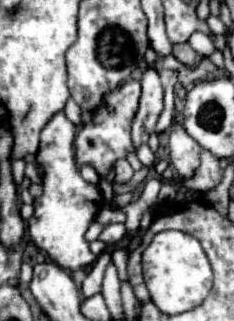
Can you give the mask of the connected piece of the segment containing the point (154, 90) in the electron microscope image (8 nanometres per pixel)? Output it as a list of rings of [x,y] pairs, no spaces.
[[[148,68],[142,76],[142,96],[140,108],[132,122],[132,142],[134,146],[142,146],[148,142],[148,136],[154,132],[158,116],[162,112],[164,90],[160,84],[160,74],[154,68]]]

